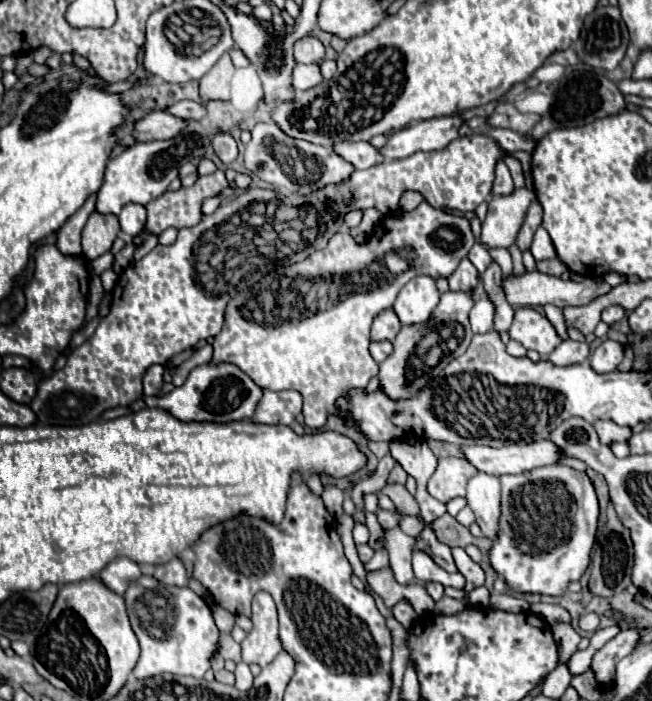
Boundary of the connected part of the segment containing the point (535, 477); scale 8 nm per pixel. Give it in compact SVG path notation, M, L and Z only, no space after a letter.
M552 464L522 472L518 476L502 476L502 514L498 536L488 550L488 558L498 576L520 594L546 594L562 596L570 582L578 582L590 564L590 550L596 540L598 526L598 500L590 478L584 472Z

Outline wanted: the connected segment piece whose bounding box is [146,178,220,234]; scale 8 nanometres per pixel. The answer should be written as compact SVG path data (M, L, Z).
M208 178L206 192L204 192L204 184L202 188L200 184L202 182L198 180L190 188L180 188L176 192L164 192L156 200L148 202L146 204L146 210L148 210L146 228L152 234L160 234L170 226L174 228L194 226L202 216L200 212L202 200L208 196L216 196L220 192L220 184L216 178Z

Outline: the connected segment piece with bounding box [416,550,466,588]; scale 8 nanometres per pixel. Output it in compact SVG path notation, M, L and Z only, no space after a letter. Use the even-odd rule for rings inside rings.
M416 550L416 580L418 582L438 582L442 586L452 586L452 588L464 588L466 584L462 574L448 574L422 550Z

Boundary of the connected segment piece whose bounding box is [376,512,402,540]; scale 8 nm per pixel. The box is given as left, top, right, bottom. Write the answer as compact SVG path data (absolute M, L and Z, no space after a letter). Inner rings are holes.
M376 512L376 518L378 518L378 522L385 532L384 540L386 540L386 532L392 530L392 528L400 528L400 522L402 521L400 514L394 516L392 512Z

